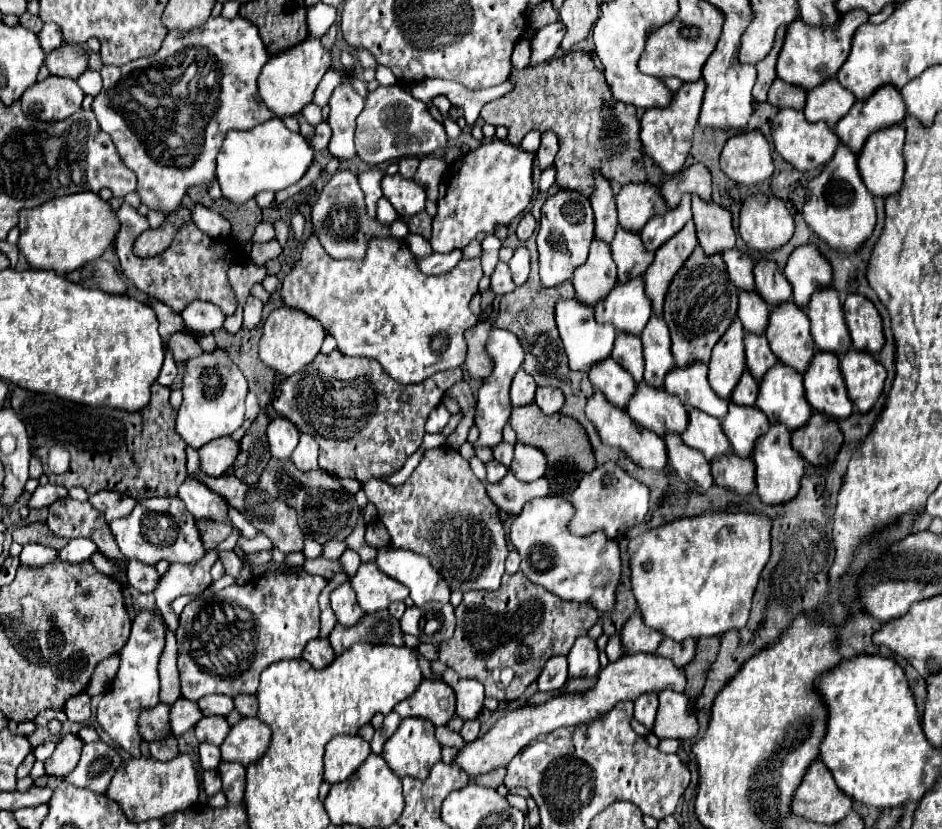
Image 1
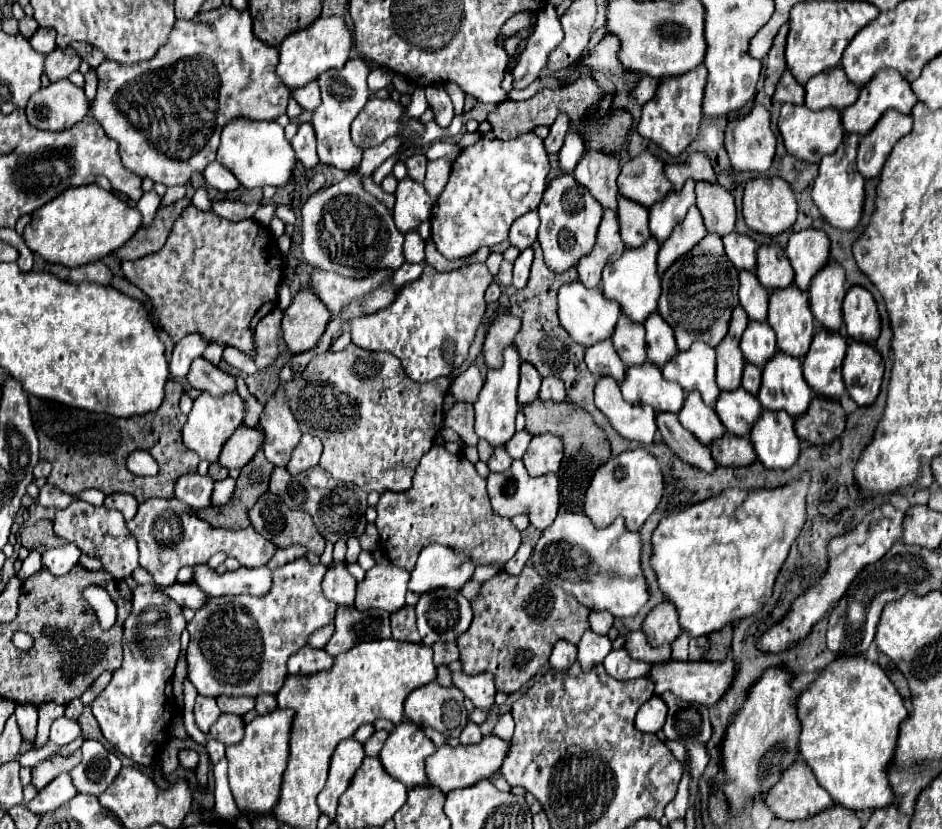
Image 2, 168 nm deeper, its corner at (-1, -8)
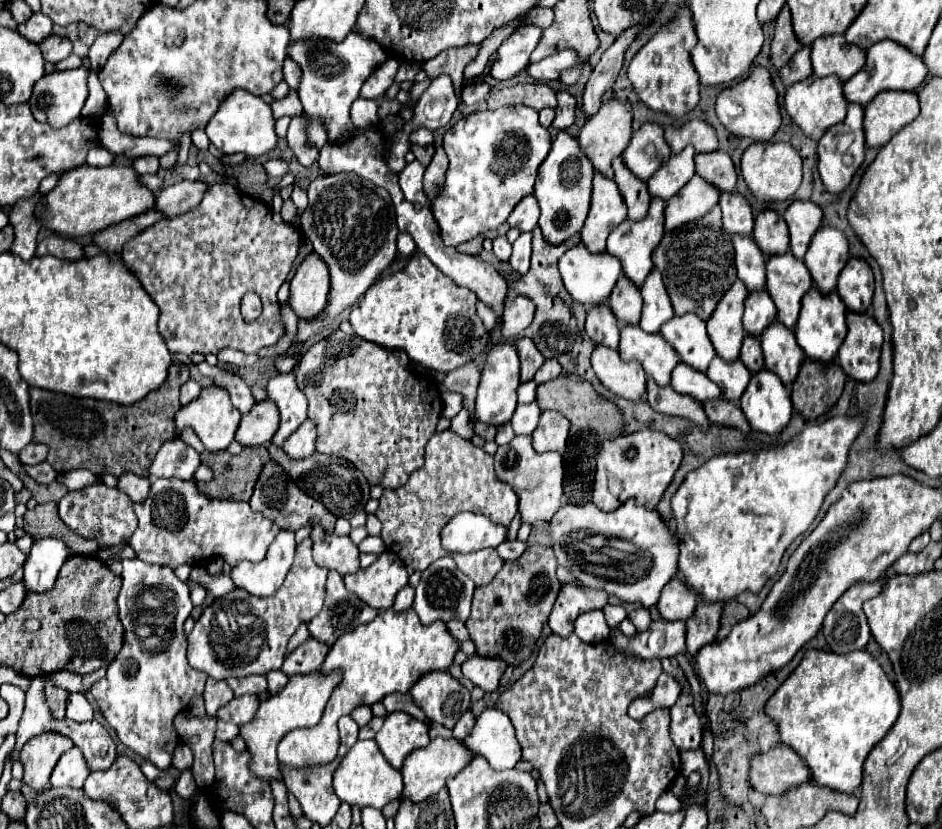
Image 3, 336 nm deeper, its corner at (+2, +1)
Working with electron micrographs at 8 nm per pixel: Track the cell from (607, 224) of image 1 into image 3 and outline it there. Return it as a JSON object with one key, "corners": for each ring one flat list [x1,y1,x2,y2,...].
{"corners":[[611,97,607,103,601,105,599,113,589,117,579,133,579,143,583,151,589,155,593,167,597,167,605,177,613,177,611,161,625,151,631,139,631,121,633,121,633,105,629,99]]}

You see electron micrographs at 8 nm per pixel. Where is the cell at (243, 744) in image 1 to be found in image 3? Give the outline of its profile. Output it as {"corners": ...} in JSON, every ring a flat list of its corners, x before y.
{"corners":[[321,667,313,673,289,677,285,689,277,695,271,695,261,703,257,715,241,727,241,737,247,741,247,751,251,753,251,771,265,781,273,777,281,777,279,761,277,761,277,745,285,733,299,727,313,727,321,719,321,713,329,701,329,693,333,693,333,685,341,681,341,673,329,673,329,677,321,677]]}

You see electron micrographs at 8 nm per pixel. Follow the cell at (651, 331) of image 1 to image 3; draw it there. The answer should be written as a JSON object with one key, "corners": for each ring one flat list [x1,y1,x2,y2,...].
{"corners":[[653,269,641,287,643,295,643,313,641,313,641,329,647,333,657,333,659,327,669,321,673,313,673,305,669,301,669,293,665,293,665,285,661,281,659,269]]}

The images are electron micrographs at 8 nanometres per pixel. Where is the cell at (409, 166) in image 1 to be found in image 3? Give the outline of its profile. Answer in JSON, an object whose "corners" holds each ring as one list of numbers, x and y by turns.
{"corners":[[413,145,413,147,411,147,411,151,415,153,415,159,427,167,427,165,429,165,429,161,431,161,431,157,433,157,433,153,435,153,435,147,433,147,433,145,429,145,429,147]]}

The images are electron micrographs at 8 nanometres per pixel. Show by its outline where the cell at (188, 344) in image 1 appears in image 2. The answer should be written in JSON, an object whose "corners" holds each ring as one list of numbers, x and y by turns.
{"corners":[[202,356,192,362,186,380,188,380,188,384,192,388,206,390,212,396,222,396,226,392,234,392,236,390,234,378,230,374,222,372,218,366,214,366,208,360,204,360]]}

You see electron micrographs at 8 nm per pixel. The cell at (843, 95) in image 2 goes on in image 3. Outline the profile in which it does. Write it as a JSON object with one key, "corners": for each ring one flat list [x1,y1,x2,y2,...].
{"corners":[[823,37,813,41,811,61,813,75,827,77,837,75,841,81,853,77,865,65,867,51,857,49,857,45,849,45,845,37]]}

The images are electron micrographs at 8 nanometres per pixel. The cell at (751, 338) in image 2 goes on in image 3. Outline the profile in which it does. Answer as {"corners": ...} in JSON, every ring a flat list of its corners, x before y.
{"corners":[[765,289,761,293,749,293,745,299,745,315,743,315,743,327,749,335,759,337,771,321,777,319,777,307,773,305,773,299]]}

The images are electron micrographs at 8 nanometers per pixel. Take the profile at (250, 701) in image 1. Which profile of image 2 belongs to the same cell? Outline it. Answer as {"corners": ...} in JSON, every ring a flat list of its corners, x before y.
{"corners":[[260,694,256,696,256,712,262,716,262,714,270,714,272,710,276,708,276,696,274,694]]}

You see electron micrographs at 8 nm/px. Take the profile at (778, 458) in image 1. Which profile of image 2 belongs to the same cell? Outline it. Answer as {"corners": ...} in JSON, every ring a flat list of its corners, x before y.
{"corners":[[764,410,750,432,750,442,766,470,792,468,800,454,794,420,784,412]]}

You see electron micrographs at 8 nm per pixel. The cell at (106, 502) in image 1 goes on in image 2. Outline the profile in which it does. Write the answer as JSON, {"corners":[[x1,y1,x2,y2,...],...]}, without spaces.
{"corners":[[118,492,118,494,110,494,110,496,106,496,104,506,122,512,122,516,124,516,126,522,130,522,130,520,134,518,136,510,138,510,138,502,136,502,136,498,130,496,130,494,120,494,120,492]]}

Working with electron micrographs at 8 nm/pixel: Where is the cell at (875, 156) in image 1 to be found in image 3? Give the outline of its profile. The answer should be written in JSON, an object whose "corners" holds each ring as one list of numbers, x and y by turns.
{"corners":[[877,93,865,107,867,147,885,145,899,129,919,115,917,93]]}

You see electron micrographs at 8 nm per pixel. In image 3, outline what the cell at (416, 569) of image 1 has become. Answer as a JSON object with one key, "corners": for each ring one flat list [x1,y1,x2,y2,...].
{"corners":[[459,513,441,531,443,547,455,553,473,553,507,541,509,527,493,525,481,513]]}

